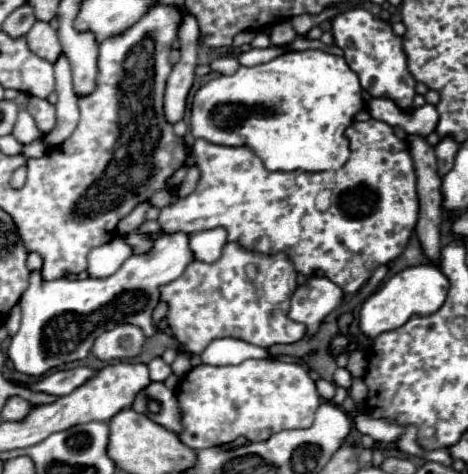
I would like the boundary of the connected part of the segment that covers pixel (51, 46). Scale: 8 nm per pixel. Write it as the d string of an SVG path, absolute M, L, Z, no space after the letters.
M35 22L33 28L27 32L27 44L31 48L31 52L35 52L37 56L55 62L57 56L61 54L61 44L57 38L57 30L53 30L49 26L49 22Z

